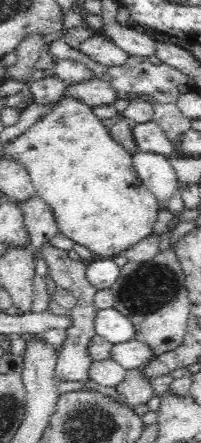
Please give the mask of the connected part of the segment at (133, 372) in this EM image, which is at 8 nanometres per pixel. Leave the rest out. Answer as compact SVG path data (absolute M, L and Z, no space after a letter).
M146 365L127 370L122 382L115 386L118 394L124 396L124 402L129 407L134 408L138 404L146 404L155 394L151 380L145 380L141 374L144 368Z

